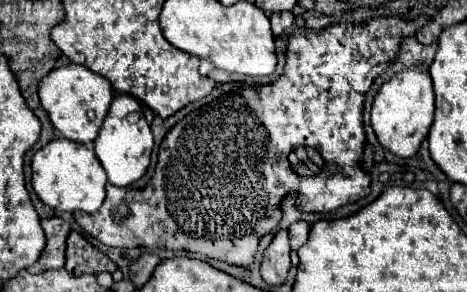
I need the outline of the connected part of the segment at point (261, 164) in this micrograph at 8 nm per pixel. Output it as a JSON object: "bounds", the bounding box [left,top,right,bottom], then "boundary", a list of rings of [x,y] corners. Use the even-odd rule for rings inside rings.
{"bounds":[75,17,431,265],"boundary":[[[373,17],[363,23],[331,23],[323,29],[297,29],[289,37],[283,75],[269,85],[233,85],[221,93],[221,85],[207,103],[181,119],[163,139],[153,179],[143,189],[121,189],[107,185],[107,197],[97,213],[75,213],[75,221],[95,239],[109,247],[147,247],[187,251],[213,257],[231,265],[255,261],[259,239],[281,221],[281,201],[297,191],[297,209],[303,213],[329,213],[341,205],[369,195],[369,175],[357,163],[363,155],[363,99],[375,77],[379,77],[399,55],[401,41],[413,37],[431,17],[413,19]],[[299,147],[315,147],[323,161],[323,173],[303,183],[291,169],[287,155]]]}

